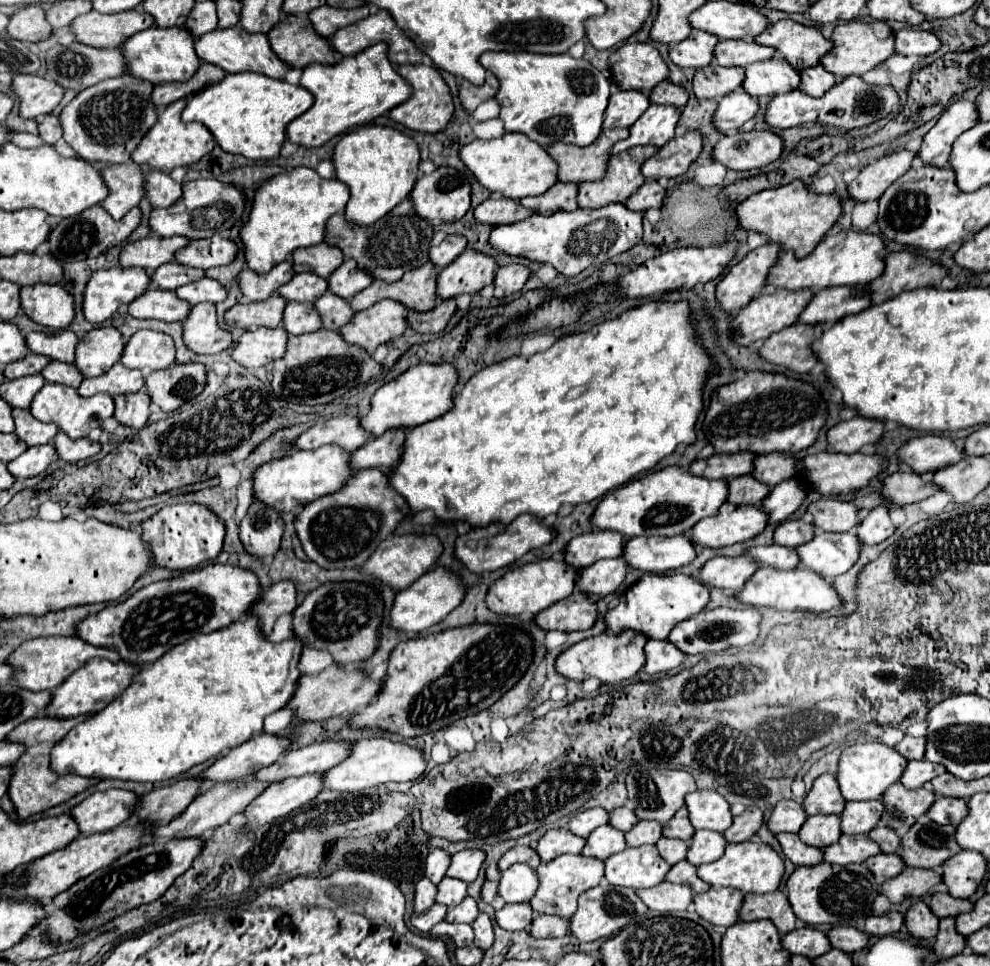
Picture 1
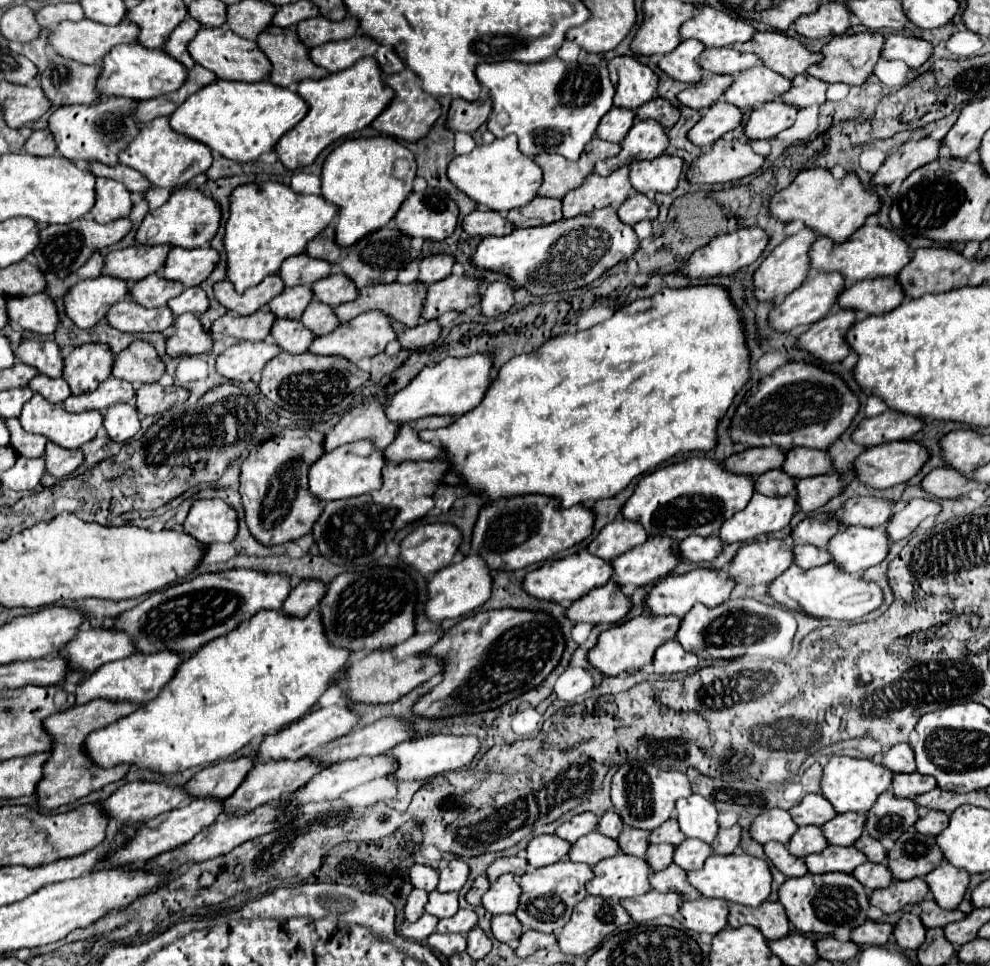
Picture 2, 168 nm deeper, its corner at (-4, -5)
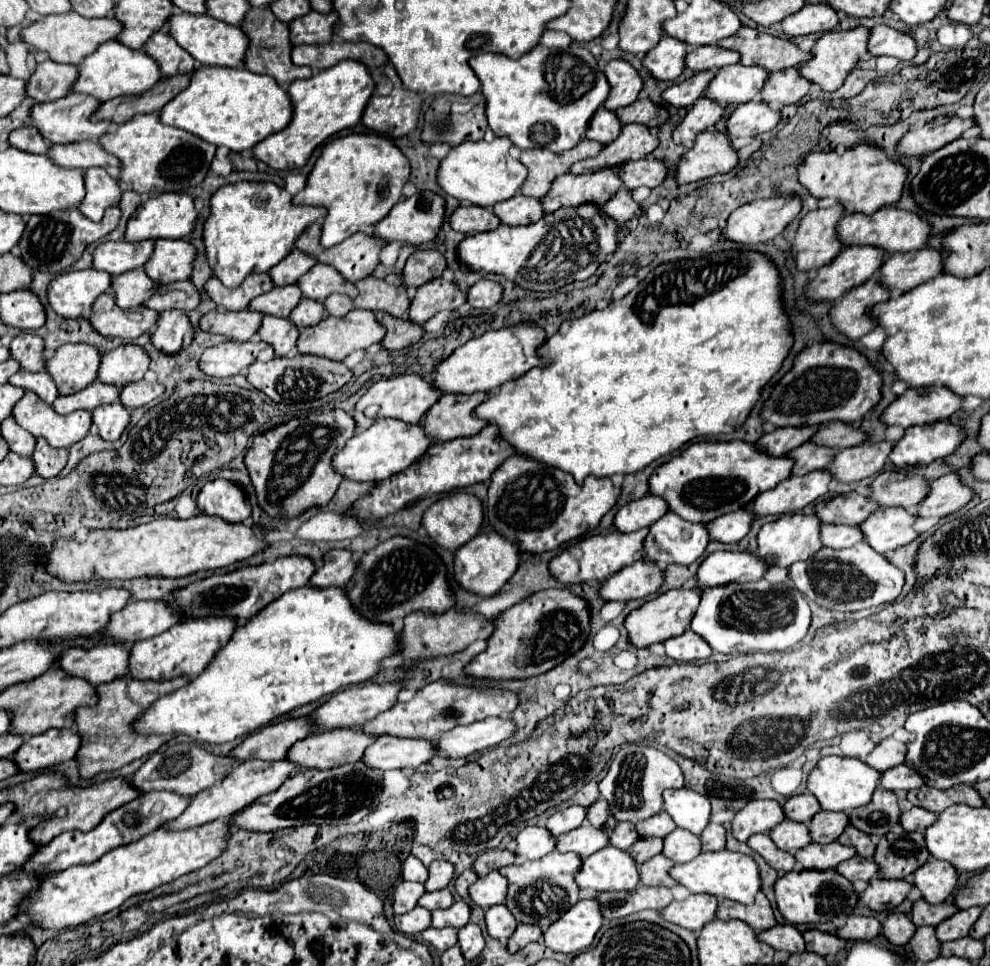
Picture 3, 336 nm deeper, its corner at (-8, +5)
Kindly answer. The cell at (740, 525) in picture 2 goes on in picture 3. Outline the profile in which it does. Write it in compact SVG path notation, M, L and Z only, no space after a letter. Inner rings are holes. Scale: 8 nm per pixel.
M815 470L805 476L789 476L773 490L759 494L749 506L757 516L767 514L791 514L801 512L807 504L821 498L833 482L831 472Z

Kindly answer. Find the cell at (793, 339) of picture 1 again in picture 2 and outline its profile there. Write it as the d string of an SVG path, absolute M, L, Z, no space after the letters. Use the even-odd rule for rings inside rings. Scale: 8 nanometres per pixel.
M835 310L829 316L811 324L809 330L805 330L799 336L797 348L809 352L811 356L815 356L825 364L841 362L851 352L847 350L847 344L843 344L843 334L847 332L847 326L851 326L853 320L855 320L855 312Z

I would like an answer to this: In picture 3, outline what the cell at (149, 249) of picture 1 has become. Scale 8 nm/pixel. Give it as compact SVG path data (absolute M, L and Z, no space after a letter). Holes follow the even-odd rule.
M125 240L103 242L93 252L93 268L119 276L127 270L141 268L153 252L153 242L145 240L139 244L127 244Z

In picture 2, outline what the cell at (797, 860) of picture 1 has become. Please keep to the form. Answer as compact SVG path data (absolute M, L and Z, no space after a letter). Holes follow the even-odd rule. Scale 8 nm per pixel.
M767 842L765 844L765 854L767 858L787 876L787 878L795 878L795 876L805 876L809 874L807 864L803 858L795 858L785 844L781 842Z

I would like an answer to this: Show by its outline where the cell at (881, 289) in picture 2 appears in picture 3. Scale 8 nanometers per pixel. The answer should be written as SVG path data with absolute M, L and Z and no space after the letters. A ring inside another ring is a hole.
M925 246L921 250L913 250L913 252L895 252L895 256L887 256L887 260L883 262L881 270L879 270L879 280L893 292L909 292L911 288L935 278L937 274L943 272L943 256L941 250Z

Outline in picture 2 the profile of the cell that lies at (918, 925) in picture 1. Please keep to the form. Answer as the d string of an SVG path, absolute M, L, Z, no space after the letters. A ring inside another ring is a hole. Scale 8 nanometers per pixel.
M907 912L895 924L895 932L893 934L897 938L897 944L903 950L917 950L925 942L925 932L927 932L927 928L923 926L921 918L917 914L913 914L913 912Z

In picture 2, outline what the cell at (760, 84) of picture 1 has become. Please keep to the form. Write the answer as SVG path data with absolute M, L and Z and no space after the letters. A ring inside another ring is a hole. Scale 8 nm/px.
M759 64L735 76L733 86L727 88L723 98L745 112L751 112L755 106L781 98L791 88L791 80L775 74L767 66Z

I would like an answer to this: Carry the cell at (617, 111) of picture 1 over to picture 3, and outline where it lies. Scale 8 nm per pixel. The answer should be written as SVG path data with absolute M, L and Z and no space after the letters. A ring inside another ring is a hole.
M601 106L595 112L595 116L591 118L591 124L587 126L585 138L595 140L595 142L607 146L607 144L611 144L619 136L619 132L621 132L621 126L617 122L617 116Z

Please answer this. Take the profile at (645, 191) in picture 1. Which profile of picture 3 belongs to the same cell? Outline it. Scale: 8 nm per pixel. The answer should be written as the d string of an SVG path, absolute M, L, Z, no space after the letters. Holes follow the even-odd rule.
M621 188L609 202L605 202L601 206L601 212L605 216L611 216L617 222L627 222L627 220L639 218L643 214L641 206L631 200L631 192L627 192L625 188Z

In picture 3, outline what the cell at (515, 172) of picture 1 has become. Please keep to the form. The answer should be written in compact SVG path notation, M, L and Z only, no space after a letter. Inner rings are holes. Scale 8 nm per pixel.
M495 138L489 144L479 140L453 146L437 168L439 188L459 202L469 202L481 208L491 208L495 202L515 196L519 192L519 184L527 178L527 168L523 168L523 164L509 154L509 148L511 142L507 138Z

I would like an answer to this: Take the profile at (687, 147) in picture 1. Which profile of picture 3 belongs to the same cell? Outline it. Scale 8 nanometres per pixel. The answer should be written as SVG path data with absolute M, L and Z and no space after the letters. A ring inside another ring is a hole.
M647 156L637 162L627 162L617 168L617 176L627 190L635 190L639 186L657 188L665 180L665 174L665 164L661 160L655 160L653 156Z

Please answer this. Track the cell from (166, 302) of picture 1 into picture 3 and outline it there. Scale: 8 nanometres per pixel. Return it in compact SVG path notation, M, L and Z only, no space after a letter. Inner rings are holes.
M111 292L101 294L89 314L89 324L93 326L95 332L99 332L105 338L137 338L141 334L147 334L155 328L157 312L151 312L149 308L135 306L131 310L121 310Z

